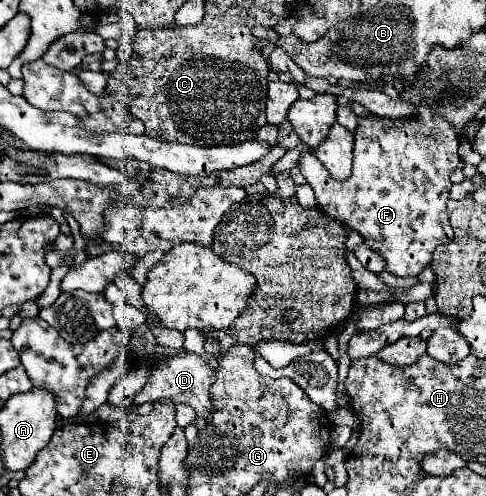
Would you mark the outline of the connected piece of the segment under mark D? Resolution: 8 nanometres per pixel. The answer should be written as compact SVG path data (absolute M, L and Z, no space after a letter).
M179 351L171 357L163 357L149 369L147 383L135 395L133 405L143 405L147 401L159 401L159 399L171 399L173 403L191 405L199 417L207 419L209 413L213 413L211 401L209 401L209 387L213 385L213 377L215 377L215 371L199 355L189 351Z

